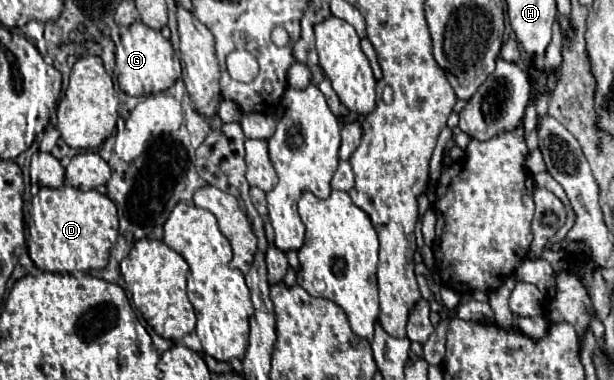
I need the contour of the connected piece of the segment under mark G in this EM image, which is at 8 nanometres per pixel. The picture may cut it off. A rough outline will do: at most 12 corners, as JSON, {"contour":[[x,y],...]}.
{"contour":[[142,21],[122,31],[114,75],[132,97],[180,78],[172,43]]}

